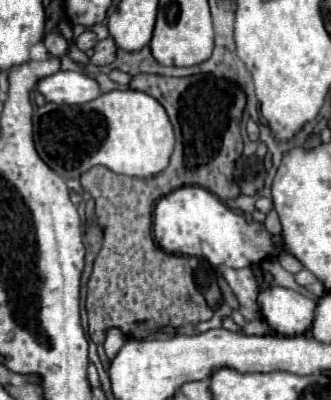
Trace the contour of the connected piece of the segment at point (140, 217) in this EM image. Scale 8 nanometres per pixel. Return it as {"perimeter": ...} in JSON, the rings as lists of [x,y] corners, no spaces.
{"perimeter":[[[137,74],[131,78],[129,88],[159,100],[169,114],[177,142],[169,166],[153,178],[129,178],[105,166],[93,166],[81,174],[81,186],[93,196],[97,224],[103,230],[103,246],[95,258],[85,300],[89,336],[95,344],[103,342],[109,326],[117,326],[123,334],[131,332],[135,338],[143,338],[165,324],[181,328],[213,316],[203,294],[195,288],[187,256],[169,254],[155,244],[151,216],[155,202],[181,186],[207,188],[223,202],[239,196],[239,188],[233,186],[231,176],[235,160],[243,152],[239,122],[245,108],[245,92],[235,82],[219,80],[211,74],[185,78]]]}

